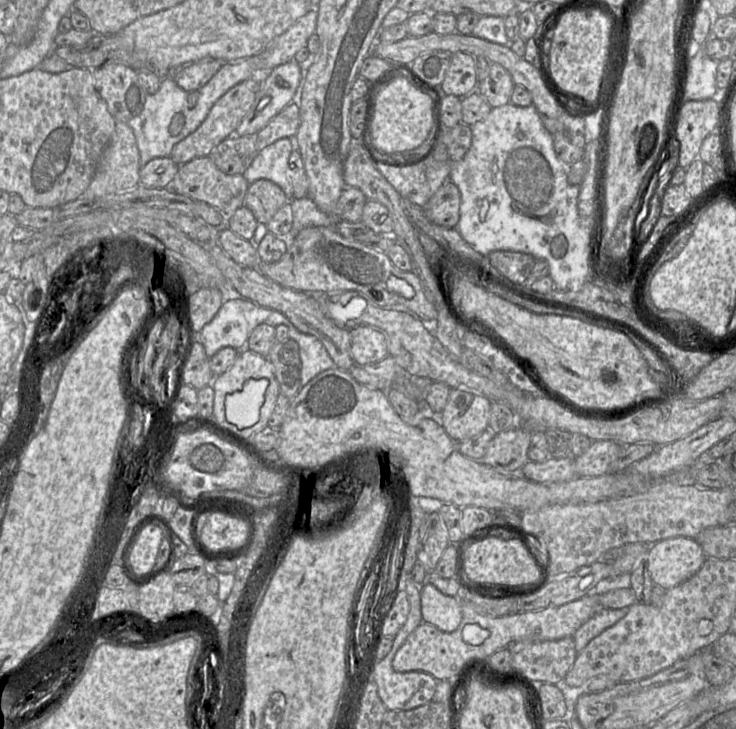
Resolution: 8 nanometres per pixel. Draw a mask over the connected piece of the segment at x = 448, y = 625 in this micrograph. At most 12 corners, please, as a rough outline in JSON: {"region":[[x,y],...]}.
{"region":[[425,582],[423,623],[453,632],[462,621],[461,601]]}

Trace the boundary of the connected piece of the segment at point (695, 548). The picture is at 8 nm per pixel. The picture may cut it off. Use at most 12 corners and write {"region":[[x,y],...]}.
{"region":[[693,538],[650,545],[654,584],[669,590],[696,574],[706,555]]}

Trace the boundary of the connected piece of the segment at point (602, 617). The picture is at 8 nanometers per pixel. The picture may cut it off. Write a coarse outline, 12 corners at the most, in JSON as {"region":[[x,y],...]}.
{"region":[[629,607],[601,608],[573,634],[577,653]]}

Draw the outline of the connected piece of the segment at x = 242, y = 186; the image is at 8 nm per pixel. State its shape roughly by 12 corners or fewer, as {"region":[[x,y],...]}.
{"region":[[209,156],[179,165],[170,188],[228,217],[249,184]]}

